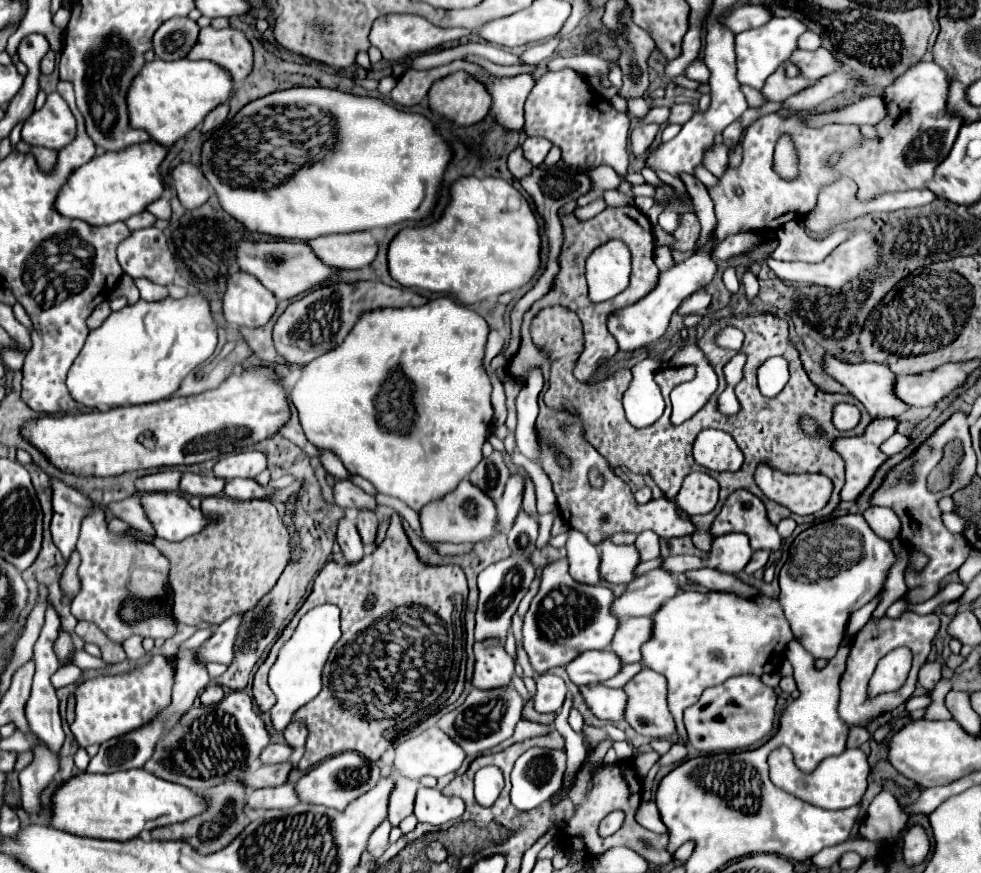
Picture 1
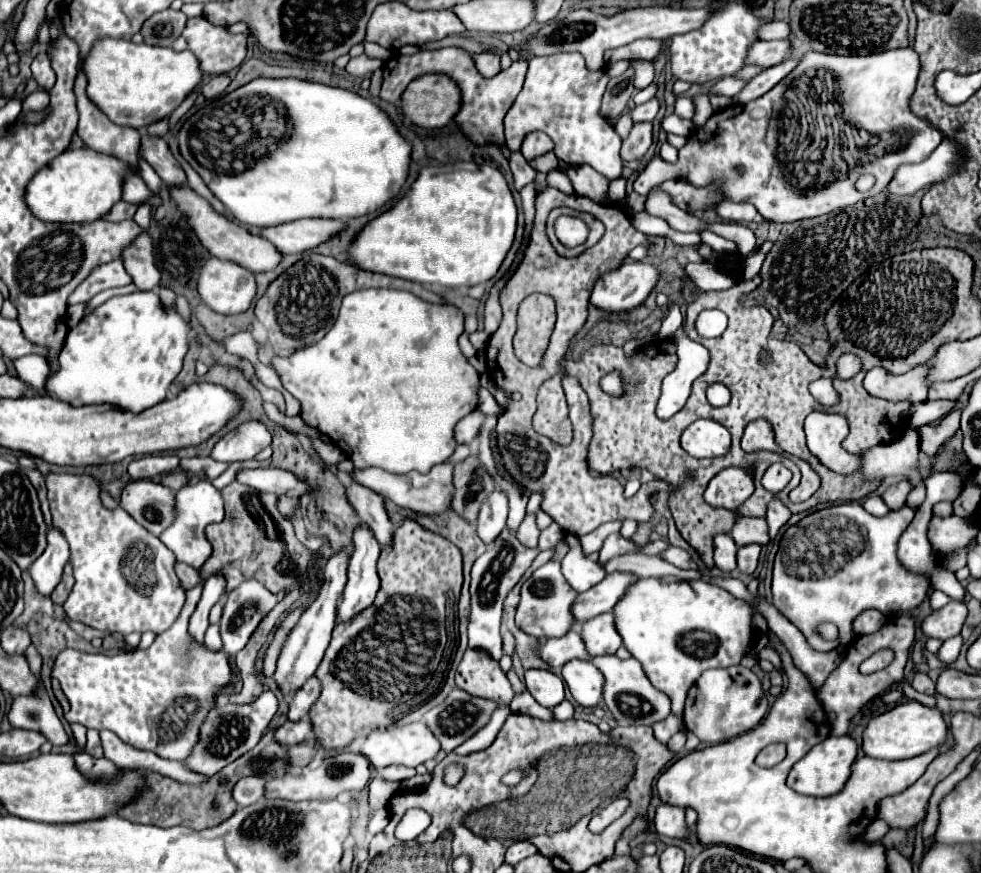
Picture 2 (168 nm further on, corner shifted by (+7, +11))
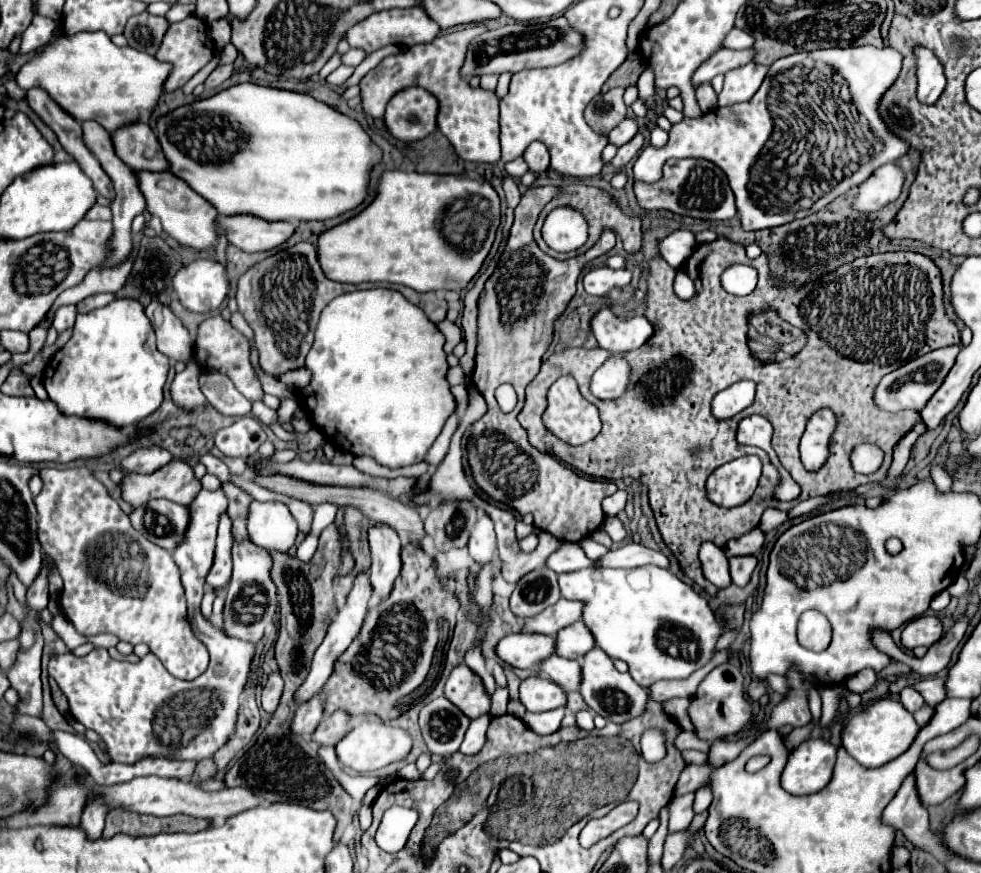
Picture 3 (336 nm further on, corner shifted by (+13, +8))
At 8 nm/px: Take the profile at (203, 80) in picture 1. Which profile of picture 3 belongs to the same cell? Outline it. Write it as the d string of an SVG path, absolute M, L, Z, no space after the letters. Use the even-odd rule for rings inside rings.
M79 32L79 36L59 36L55 42L49 42L47 46L39 48L35 58L31 58L15 76L17 86L23 90L29 90L31 86L41 86L45 88L51 98L65 108L71 116L77 120L97 120L107 128L109 132L115 132L123 126L129 126L133 122L139 122L141 110L153 112L157 106L165 80L169 78L173 70L173 64L169 62L159 62L155 56L147 52L139 52L131 46L115 46L111 38L105 32Z

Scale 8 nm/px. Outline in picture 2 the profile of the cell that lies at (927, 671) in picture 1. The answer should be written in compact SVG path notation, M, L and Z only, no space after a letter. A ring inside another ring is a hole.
M917 673L911 681L911 687L919 693L925 693L925 695L935 695L935 683L927 677L927 673Z

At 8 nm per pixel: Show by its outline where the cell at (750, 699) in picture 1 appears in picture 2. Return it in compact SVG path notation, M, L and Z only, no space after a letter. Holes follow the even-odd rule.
M737 665L727 669L705 671L687 693L683 719L687 729L693 735L697 735L703 743L717 745L755 729L765 719L767 711L769 711L769 705L761 689L761 681L751 669Z

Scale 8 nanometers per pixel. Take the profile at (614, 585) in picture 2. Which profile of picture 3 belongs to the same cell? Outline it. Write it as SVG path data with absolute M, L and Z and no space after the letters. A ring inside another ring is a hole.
M561 598L557 604L553 604L551 608L545 608L539 616L535 616L535 620L525 620L525 626L531 632L555 636L559 630L581 620L583 608L585 608L585 604L579 600Z

